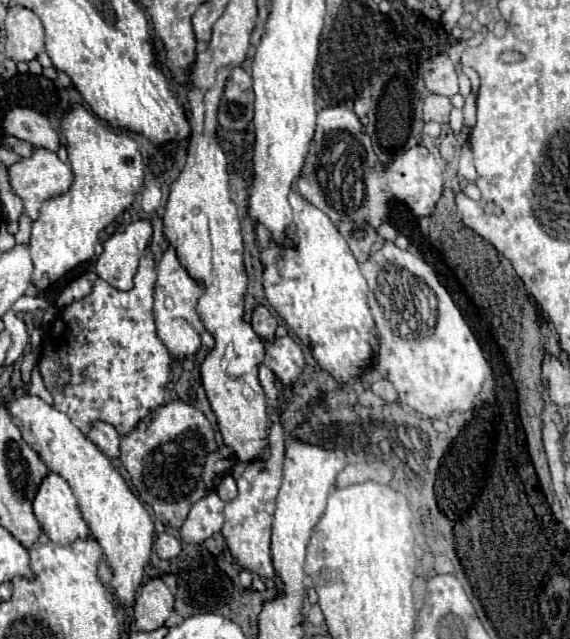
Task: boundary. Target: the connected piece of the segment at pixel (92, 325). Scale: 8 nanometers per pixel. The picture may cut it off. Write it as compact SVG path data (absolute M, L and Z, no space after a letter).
M146 251L140 259L140 267L136 271L136 283L130 291L118 291L110 287L106 281L96 279L90 295L80 301L64 307L52 325L44 329L44 339L40 347L38 369L46 389L54 397L54 407L66 413L72 423L88 435L94 423L110 423L120 437L128 435L150 411L156 411L164 403L166 385L170 381L170 355L166 347L156 337L154 315L152 315L152 293L156 283L154 259L150 251Z

